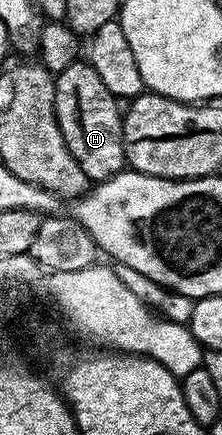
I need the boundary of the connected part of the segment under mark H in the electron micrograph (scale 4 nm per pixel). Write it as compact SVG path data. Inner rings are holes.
M78 62L55 73L54 79L54 106L58 126L70 154L74 154L74 162L82 166L82 174L86 174L89 181L99 182L125 171L122 108L119 108L121 105L117 97L112 96L110 90L106 90L102 78L98 78L98 70L94 70L90 63Z

